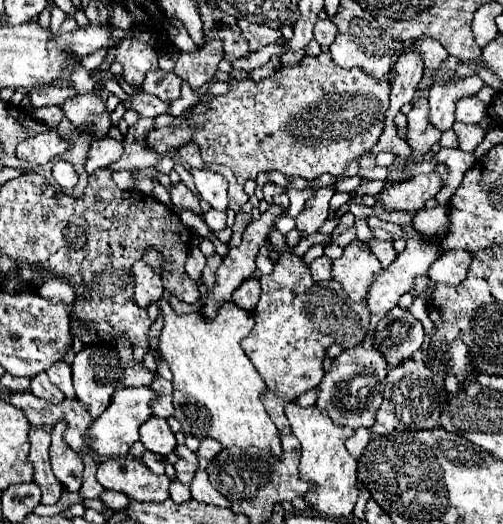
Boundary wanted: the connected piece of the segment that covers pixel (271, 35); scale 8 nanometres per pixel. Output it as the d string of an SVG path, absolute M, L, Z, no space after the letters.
M239 19L239 27L241 27L243 35L247 37L251 51L259 51L265 45L269 45L269 43L273 43L281 37L279 29L269 29L265 25L255 25L255 23L249 23L245 19Z

